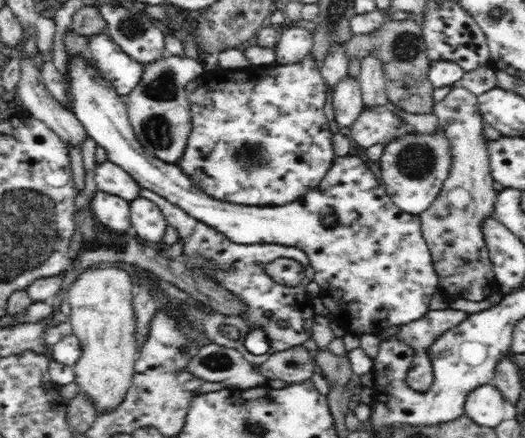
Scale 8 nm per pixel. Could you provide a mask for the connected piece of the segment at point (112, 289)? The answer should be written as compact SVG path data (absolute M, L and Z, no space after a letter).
M105 267L105 269L87 268L85 273L78 275L79 279L70 285L66 299L71 306L70 325L72 334L80 341L81 357L74 363L75 381L99 414L107 413L115 409L123 401L134 376L134 365L140 353L137 340L138 327L135 326L135 309L132 304L133 281L129 277L129 271L121 271L121 268Z

